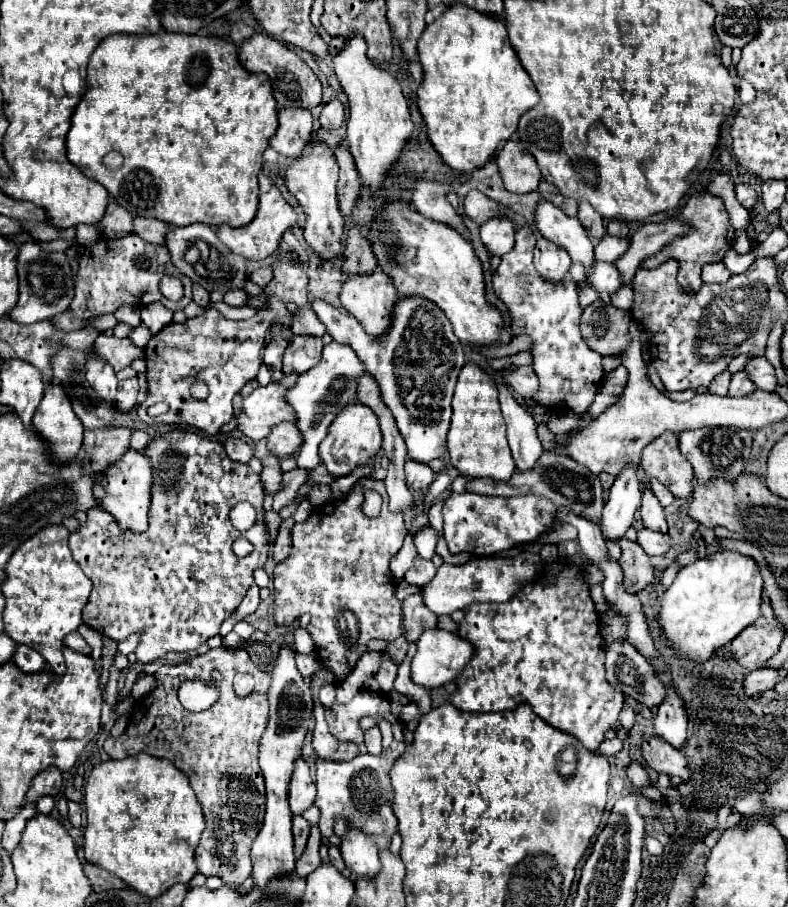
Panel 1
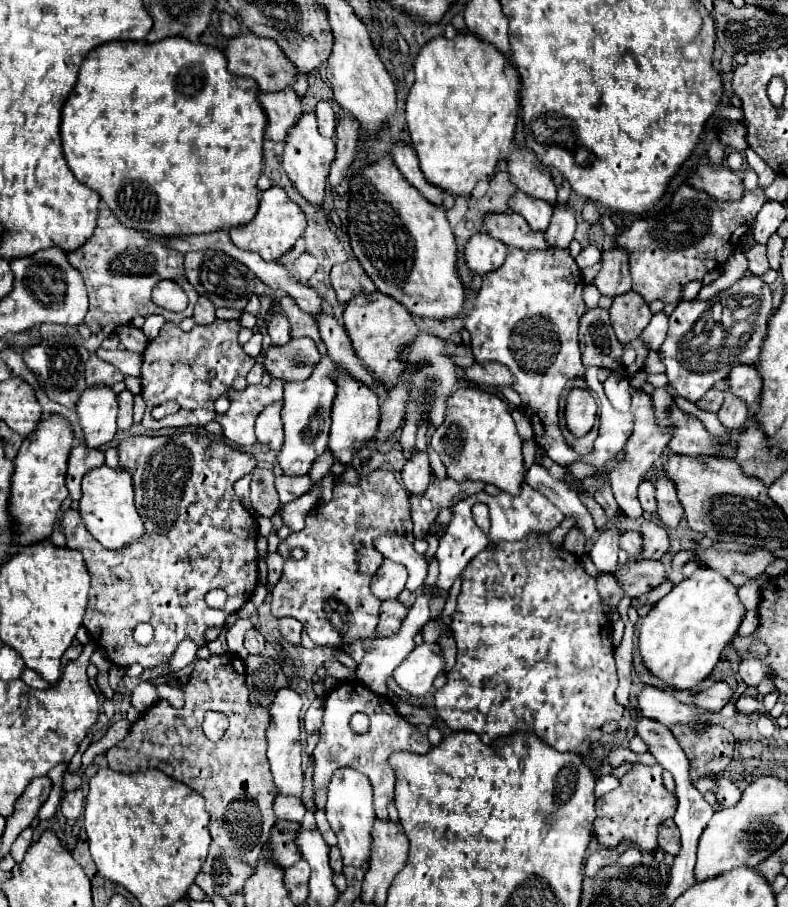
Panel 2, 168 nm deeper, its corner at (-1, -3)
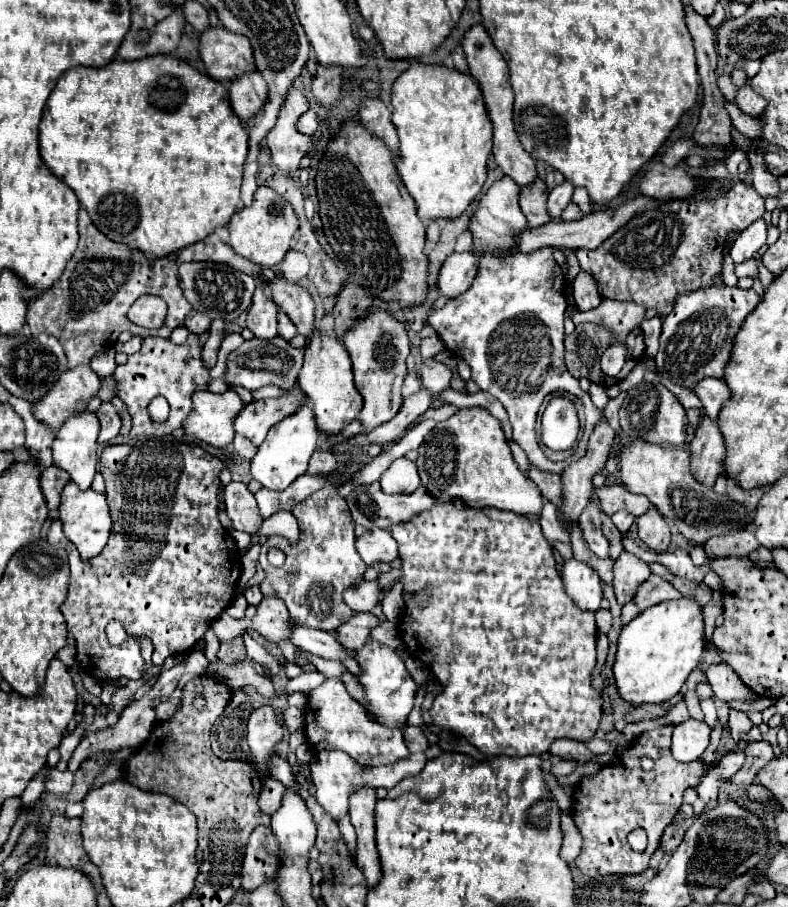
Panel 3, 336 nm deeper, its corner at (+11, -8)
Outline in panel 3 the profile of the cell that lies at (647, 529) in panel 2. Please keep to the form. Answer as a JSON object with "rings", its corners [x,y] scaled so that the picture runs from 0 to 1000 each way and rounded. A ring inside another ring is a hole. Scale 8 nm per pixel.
{"rings":[[[791,607],[780,619],[778,634],[780,634],[778,638],[780,658],[791,667],[806,658],[808,645],[816,643],[826,634],[826,630],[824,630],[824,621],[813,619],[808,612],[798,607]]]}

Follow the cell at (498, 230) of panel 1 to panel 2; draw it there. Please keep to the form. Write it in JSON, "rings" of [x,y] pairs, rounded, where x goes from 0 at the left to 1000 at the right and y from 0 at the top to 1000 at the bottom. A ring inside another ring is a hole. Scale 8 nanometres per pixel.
{"rings":[[[600,258],[590,269],[590,291],[600,302],[615,304],[638,291],[641,278],[643,271],[636,265],[618,258]]]}

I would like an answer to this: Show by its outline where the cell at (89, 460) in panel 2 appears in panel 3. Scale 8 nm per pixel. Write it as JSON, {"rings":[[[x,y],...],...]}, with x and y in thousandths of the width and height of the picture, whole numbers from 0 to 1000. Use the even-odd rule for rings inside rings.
{"rings":[[[62,513],[60,517],[52,519],[52,539],[55,539],[55,546],[60,548],[60,559],[65,563],[75,561],[77,541],[85,533],[88,533],[88,521],[72,513]]]}

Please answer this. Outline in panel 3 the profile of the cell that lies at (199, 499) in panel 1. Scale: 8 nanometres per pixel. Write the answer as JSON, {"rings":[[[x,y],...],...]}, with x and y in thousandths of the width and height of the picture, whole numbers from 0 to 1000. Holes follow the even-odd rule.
{"rings":[[[197,486],[179,491],[138,491],[128,499],[126,519],[133,526],[141,572],[151,585],[141,588],[136,601],[123,614],[105,619],[95,601],[90,601],[90,596],[80,590],[77,574],[67,572],[60,599],[82,605],[90,623],[88,656],[77,674],[88,698],[93,698],[98,707],[100,735],[123,751],[148,751],[151,746],[176,749],[184,733],[176,711],[176,705],[181,702],[194,709],[194,733],[207,733],[214,722],[242,718],[242,713],[260,702],[265,689],[296,663],[306,634],[306,612],[296,592],[278,574],[275,544],[283,517],[288,517],[283,506],[245,488]],[[143,682],[154,685],[161,696],[161,705],[154,711],[138,711],[133,702],[133,691]]]}

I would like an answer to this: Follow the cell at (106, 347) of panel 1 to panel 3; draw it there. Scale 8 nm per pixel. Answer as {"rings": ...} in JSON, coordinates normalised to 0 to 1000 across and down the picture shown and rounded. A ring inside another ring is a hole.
{"rings":[[[113,402],[88,407],[85,411],[80,411],[80,416],[75,416],[70,429],[65,429],[65,433],[55,438],[55,442],[42,444],[44,460],[72,475],[88,458],[100,455],[110,449],[113,440],[123,436],[126,427],[126,413],[115,409]]]}

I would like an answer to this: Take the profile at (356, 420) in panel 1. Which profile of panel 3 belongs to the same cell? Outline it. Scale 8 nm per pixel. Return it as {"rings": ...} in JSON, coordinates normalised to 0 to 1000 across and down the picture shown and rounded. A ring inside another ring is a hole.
{"rings":[[[400,367],[400,372],[390,376],[387,400],[379,411],[379,427],[395,440],[400,464],[410,480],[428,480],[435,471],[448,466],[461,451],[461,438],[456,438],[456,431],[445,420],[445,398],[435,385],[435,378],[425,372]]]}

